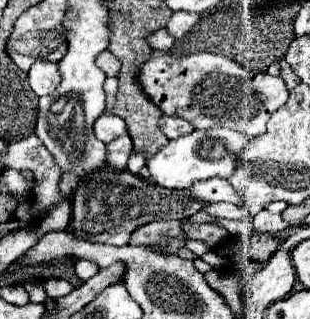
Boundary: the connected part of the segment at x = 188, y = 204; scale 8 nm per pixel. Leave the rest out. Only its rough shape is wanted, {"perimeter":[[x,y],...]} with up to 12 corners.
{"perimeter":[[108,166],[74,188],[72,234],[124,246],[208,202]]}

